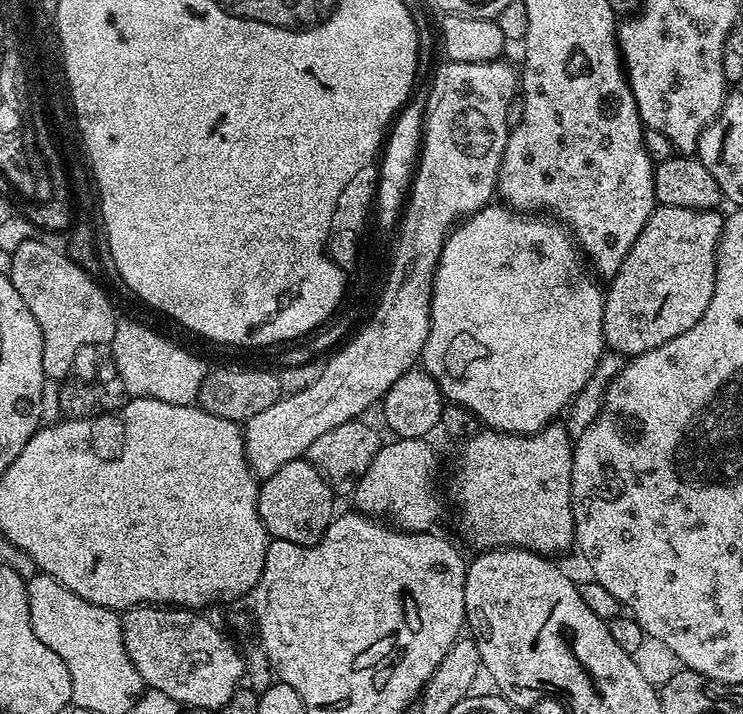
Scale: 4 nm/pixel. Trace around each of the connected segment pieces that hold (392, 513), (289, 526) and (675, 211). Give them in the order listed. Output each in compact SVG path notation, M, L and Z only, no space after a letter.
M396 438L391 442L393 444L381 443L378 454L374 454L374 462L370 462L370 470L362 474L354 493L355 511L379 518L405 532L427 532L440 516L440 500L432 489L440 460L427 439Z
M301 458L294 462L286 462L286 466L282 466L282 470L274 470L274 474L270 474L260 484L258 514L262 518L269 537L295 544L318 544L324 536L325 530L330 526L334 515L332 500L334 501L334 493L327 480L312 463L306 458Z
M659 205L650 214L642 234L630 246L622 266L611 277L604 297L604 343L613 352L625 358L641 356L646 350L686 334L710 306L710 298L716 285L716 247L724 229L725 217L719 211L707 208L694 210L686 206Z

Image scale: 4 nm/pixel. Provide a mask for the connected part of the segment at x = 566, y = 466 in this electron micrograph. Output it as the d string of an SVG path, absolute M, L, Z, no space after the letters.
M563 423L547 424L541 432L531 432L529 436L480 430L461 444L464 445L456 468L456 500L460 503L460 532L465 542L476 548L472 550L522 548L556 558L559 552L573 547L574 440Z

